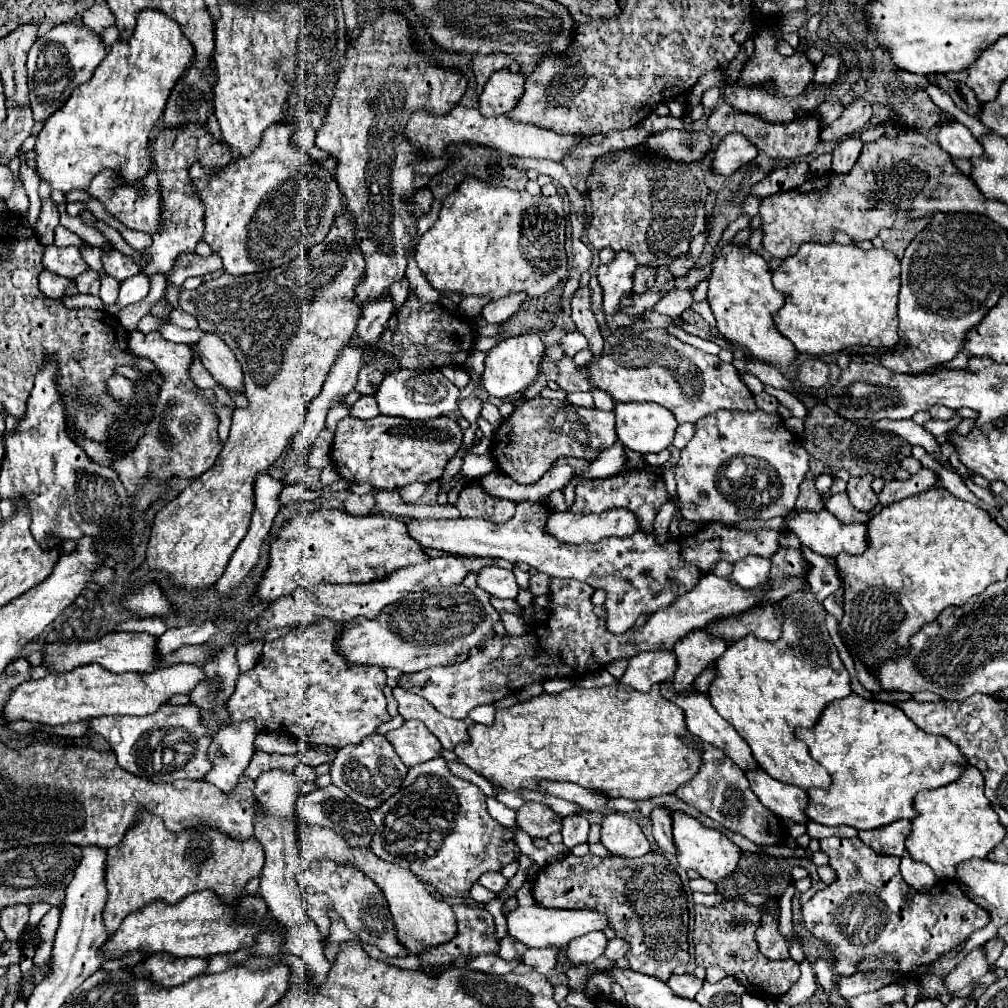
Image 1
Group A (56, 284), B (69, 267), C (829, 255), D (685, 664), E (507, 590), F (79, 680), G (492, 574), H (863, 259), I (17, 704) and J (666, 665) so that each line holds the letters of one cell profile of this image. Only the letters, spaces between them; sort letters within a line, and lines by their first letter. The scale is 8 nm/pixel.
A
B
C H
D
E G
F I
J

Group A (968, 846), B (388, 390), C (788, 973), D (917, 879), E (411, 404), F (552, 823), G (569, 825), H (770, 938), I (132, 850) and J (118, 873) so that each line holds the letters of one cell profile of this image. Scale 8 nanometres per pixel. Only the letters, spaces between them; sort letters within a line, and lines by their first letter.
A
B E
C
D
F
G
H
I J

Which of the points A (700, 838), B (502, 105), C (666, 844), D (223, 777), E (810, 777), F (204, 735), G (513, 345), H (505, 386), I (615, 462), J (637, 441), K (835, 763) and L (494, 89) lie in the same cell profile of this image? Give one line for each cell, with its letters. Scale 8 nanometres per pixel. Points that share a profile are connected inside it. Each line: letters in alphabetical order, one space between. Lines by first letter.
A
B L
C
D
E
F
G H
I
J
K

